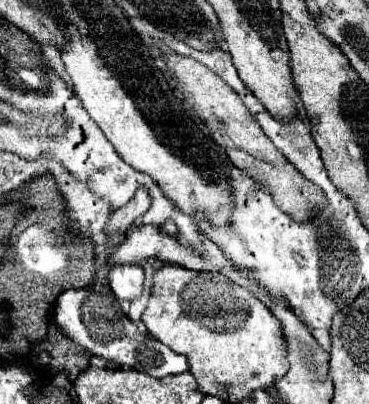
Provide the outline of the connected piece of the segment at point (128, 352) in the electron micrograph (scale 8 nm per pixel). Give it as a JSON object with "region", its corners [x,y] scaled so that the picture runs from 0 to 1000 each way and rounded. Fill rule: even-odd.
{"region":[[[266,683],[255,708],[236,713],[176,718],[152,743],[146,790],[179,832],[206,847],[211,856],[276,881],[287,891],[314,896],[320,906],[352,906],[363,916],[396,921],[412,936],[444,936],[461,926],[488,926],[509,916],[509,896],[499,876],[466,871],[450,851],[417,842],[412,832],[385,827],[369,802],[331,772],[320,743],[309,738],[293,703],[276,703]]]}

